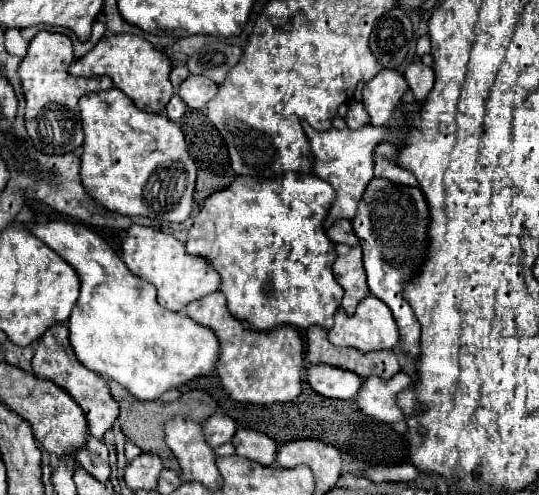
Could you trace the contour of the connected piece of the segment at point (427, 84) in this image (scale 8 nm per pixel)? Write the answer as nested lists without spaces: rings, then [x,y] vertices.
[[[411,64],[405,70],[405,80],[415,96],[417,102],[423,102],[427,98],[427,94],[433,90],[433,82],[435,82],[435,74],[431,68],[427,68],[425,64]]]

